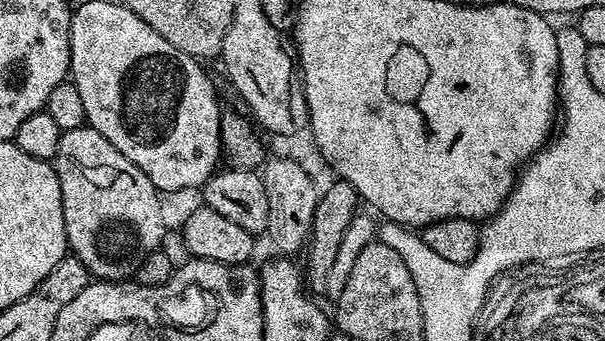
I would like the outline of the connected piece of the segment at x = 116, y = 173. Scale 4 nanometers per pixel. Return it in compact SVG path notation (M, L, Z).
M91 127L61 132L54 168L62 191L62 215L71 256L77 257L93 278L135 278L138 266L163 246L164 209L154 183Z

